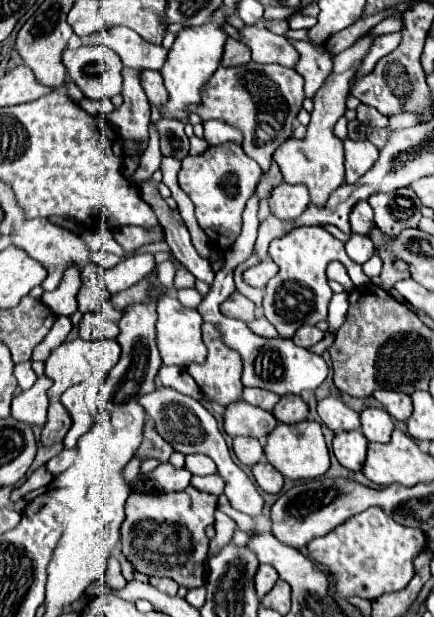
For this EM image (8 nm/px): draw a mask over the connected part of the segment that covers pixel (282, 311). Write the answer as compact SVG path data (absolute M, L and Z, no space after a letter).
M297 226L295 230L287 232L283 238L275 238L269 246L269 256L279 266L279 272L267 282L263 308L267 320L277 328L279 336L283 338L291 338L299 326L327 320L327 306L333 294L331 288L327 286L327 276L325 276L325 268L329 262L341 260L341 264L351 274L355 286L371 282L363 274L361 266L347 256L345 244L335 236L331 236L321 226Z

